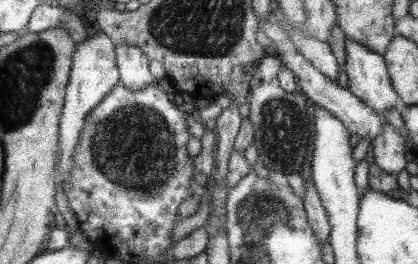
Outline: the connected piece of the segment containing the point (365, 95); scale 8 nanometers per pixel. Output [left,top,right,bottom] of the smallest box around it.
[345,39,400,116]

